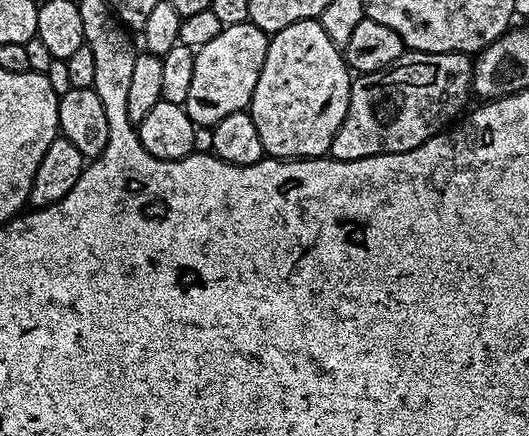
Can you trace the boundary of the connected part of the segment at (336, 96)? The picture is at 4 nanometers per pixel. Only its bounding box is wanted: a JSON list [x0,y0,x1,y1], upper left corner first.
[250,19,353,160]

